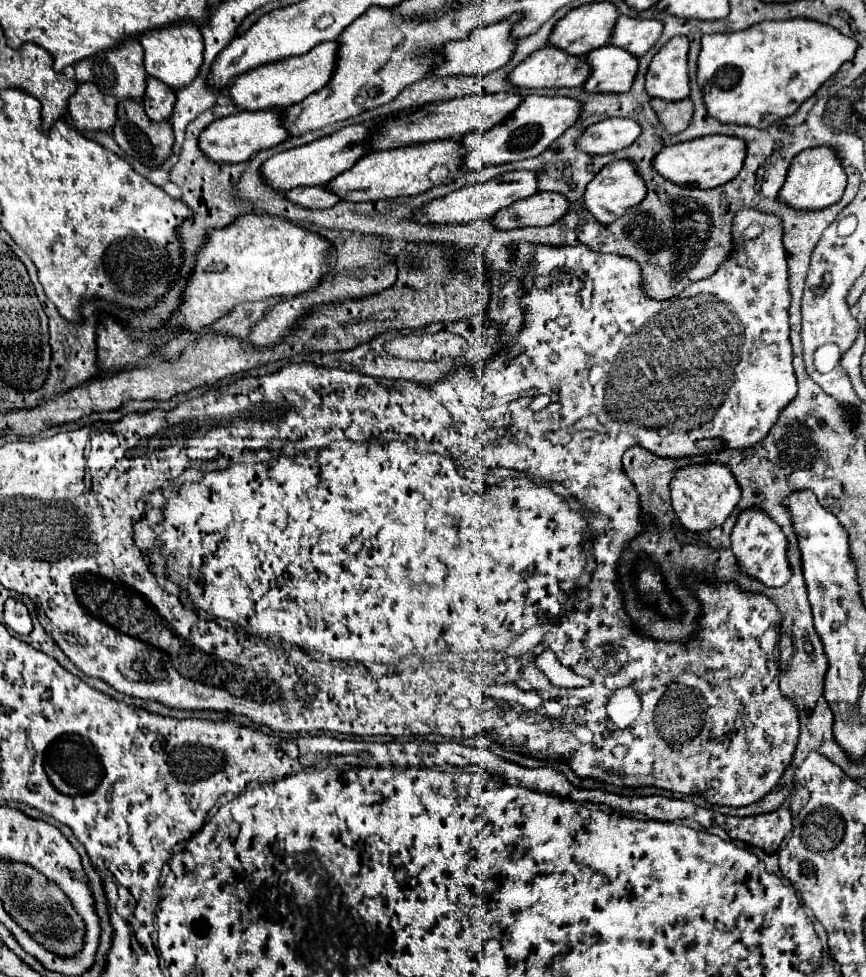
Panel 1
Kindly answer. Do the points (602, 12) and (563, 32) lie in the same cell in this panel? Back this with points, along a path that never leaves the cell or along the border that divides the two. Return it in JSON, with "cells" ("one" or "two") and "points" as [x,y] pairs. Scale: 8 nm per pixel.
{"cells":"one","points":[[581,24]]}

